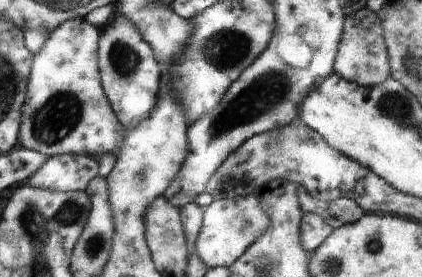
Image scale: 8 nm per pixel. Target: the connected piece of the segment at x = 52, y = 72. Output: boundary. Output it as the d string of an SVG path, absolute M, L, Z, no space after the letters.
M87 18L72 19L53 31L46 45L34 56L27 103L23 108L20 146L35 148L48 159L63 154L99 157L112 152L120 155L128 128L122 124L103 90L99 68L101 36L103 30L90 24Z

